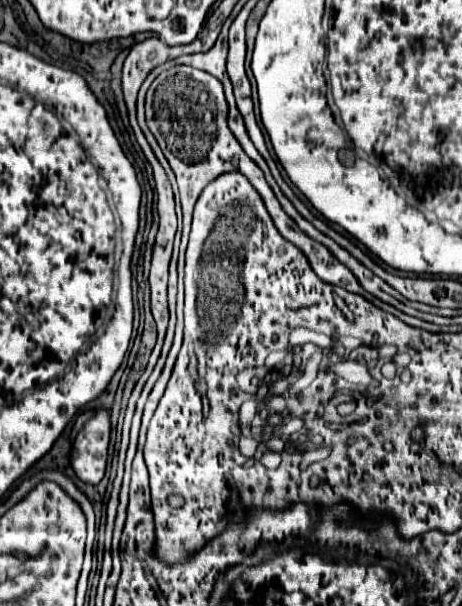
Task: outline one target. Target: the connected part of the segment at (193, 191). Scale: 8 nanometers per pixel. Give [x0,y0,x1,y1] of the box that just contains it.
[146,65,368,297]

